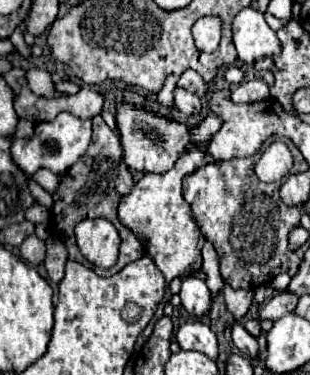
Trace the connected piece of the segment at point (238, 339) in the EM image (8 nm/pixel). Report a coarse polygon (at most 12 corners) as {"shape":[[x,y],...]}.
{"shape":[[243,325],[233,327],[231,339],[239,351],[257,355],[259,343]]}

